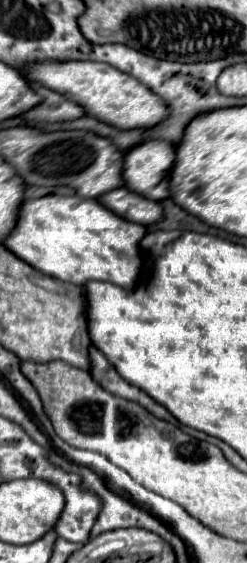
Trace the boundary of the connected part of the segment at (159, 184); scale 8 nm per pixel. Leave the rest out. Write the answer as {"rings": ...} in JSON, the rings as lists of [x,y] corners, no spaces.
{"rings":[[[150,139],[128,149],[122,171],[126,187],[152,201],[166,199],[174,151],[172,143],[164,143],[164,139]]]}

